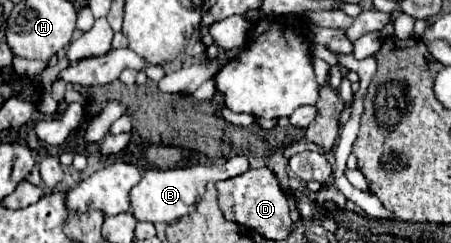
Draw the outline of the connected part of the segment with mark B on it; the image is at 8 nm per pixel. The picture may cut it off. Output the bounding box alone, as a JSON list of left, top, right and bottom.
[130,155,248,223]

